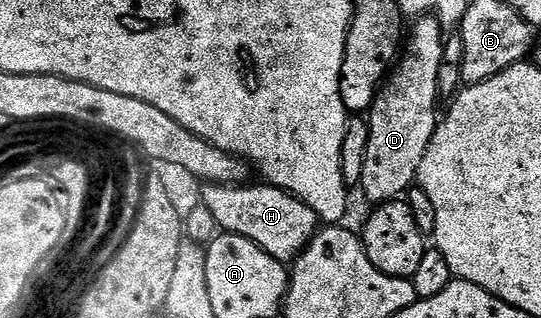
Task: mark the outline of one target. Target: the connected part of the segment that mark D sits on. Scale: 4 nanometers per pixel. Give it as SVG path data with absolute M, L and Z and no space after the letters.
M421 16L415 19L406 45L367 115L370 144L366 144L366 164L362 164L359 189L364 190L372 204L397 201L413 189L415 182L412 181L421 177L426 148L438 125L438 70L445 39L445 27L437 18Z

